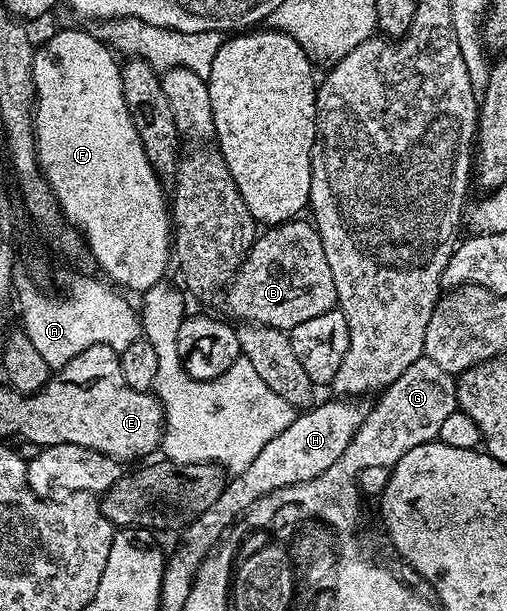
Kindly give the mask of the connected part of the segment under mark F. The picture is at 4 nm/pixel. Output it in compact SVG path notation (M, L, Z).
M61 29L58 31L54 37L49 37L45 42L38 44L36 46L36 53L34 55L34 69L33 69L33 79L34 79L34 91L36 93L36 104L35 104L35 122L36 122L36 135L37 135L37 155L38 163L40 165L41 172L44 178L48 181L50 188L53 190L53 196L57 199L60 204L60 212L63 214L64 220L69 220L71 224L78 225L73 226L79 230L80 236L83 238L84 244L87 246L88 252L93 252L93 257L95 260L101 264L101 269L106 273L104 276L108 278L114 286L122 287L121 285L126 285L129 289L138 289L138 291L144 291L149 289L155 283L159 283L166 276L165 268L168 267L169 261L171 265L171 242L174 240L174 224L171 220L171 205L167 200L167 193L165 197L165 189L163 186L162 178L158 177L157 173L151 167L151 163L147 159L147 155L143 151L143 143L139 139L139 135L135 131L135 123L131 123L131 115L127 111L127 103L123 99L123 83L121 82L121 65L119 64L118 58L115 56L114 50L110 46L106 45L104 41L101 40L100 36L94 35L93 37L89 33L84 33L81 29Z

